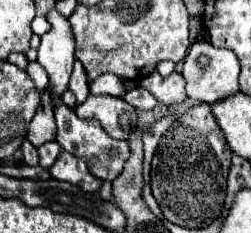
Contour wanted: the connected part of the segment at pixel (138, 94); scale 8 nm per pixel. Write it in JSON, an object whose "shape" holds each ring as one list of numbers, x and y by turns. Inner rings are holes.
{"shape":[[137,87,137,89,131,89,123,95,123,99,127,103,131,103,135,109,153,109,157,105,155,97,151,93,147,93,147,89,143,87]]}

